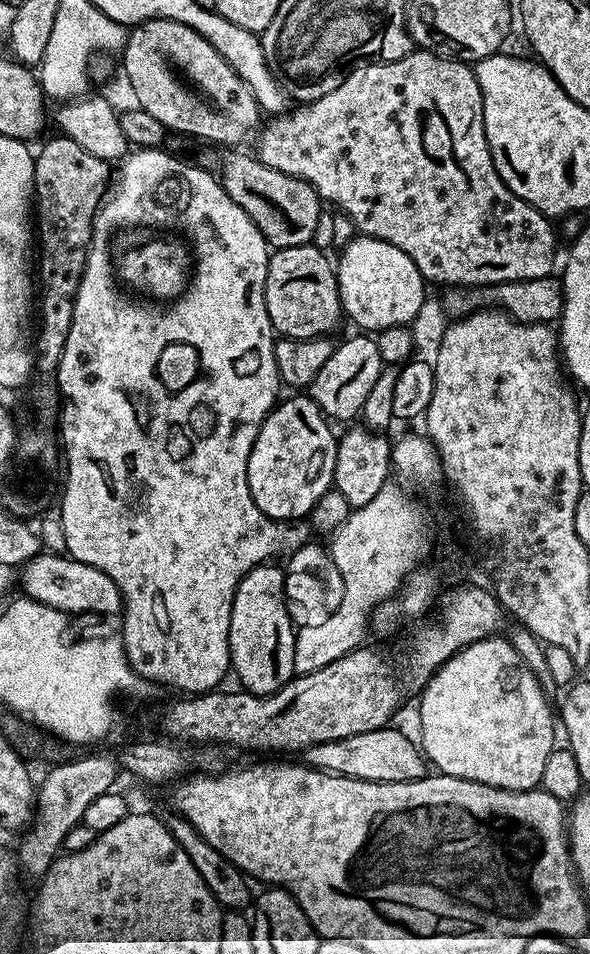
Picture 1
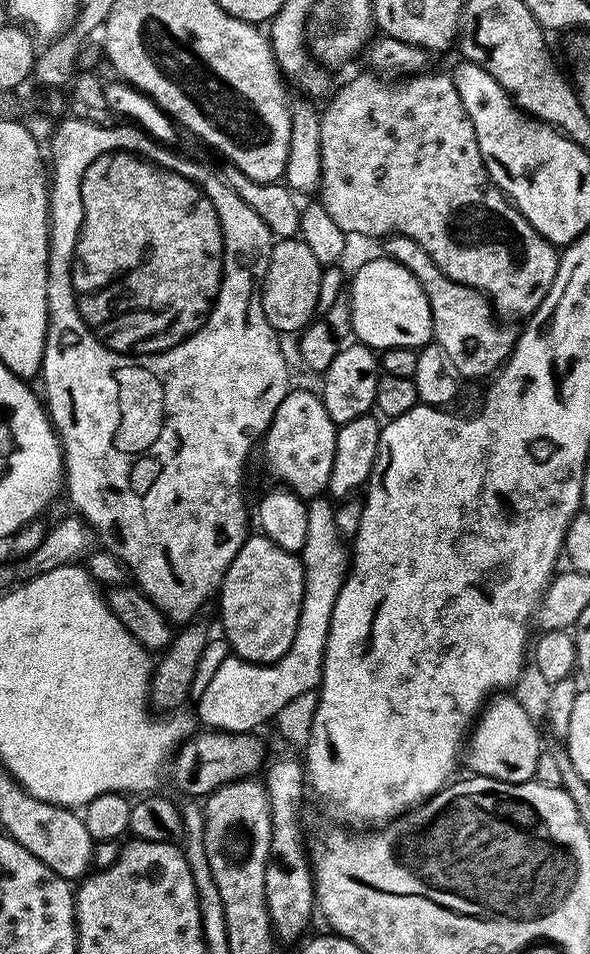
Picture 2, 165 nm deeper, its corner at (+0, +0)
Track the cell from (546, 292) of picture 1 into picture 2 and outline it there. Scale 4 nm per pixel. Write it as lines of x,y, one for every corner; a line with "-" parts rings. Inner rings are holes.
395,235
387,237
383,244
383,255
389,260
397,260
399,264
406,266
406,270
410,270
410,274
414,274
414,278
418,278
430,302
432,340
446,350
460,377
465,381
480,380
488,375
491,377
514,350
521,329
512,325
515,323
497,319
491,300
483,292
462,282
454,282
446,274
442,274
434,258
430,258
430,254
426,254
426,250
422,250
422,246
414,242
414,238

